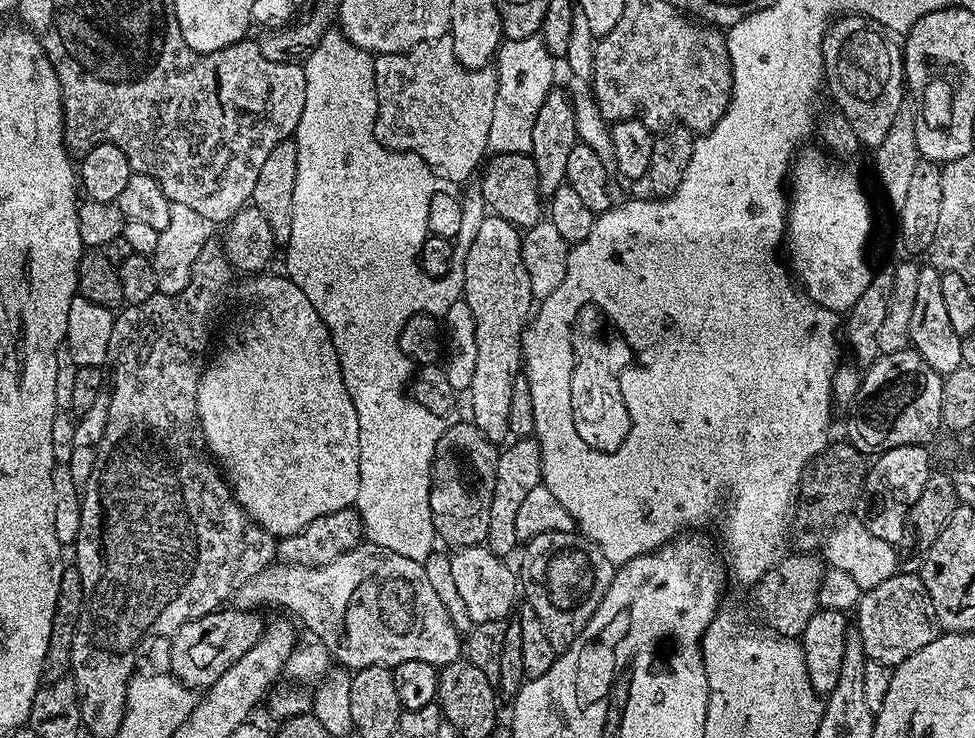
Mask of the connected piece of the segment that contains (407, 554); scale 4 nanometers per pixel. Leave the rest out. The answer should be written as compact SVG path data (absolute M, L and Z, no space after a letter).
M333 30L328 32L322 42L318 42L318 50L310 54L310 58L304 61L302 67L306 74L306 106L302 106L302 118L298 122L294 139L298 150L298 172L294 174L294 194L292 195L292 217L290 218L290 242L286 246L288 257L284 264L286 275L289 280L293 280L310 298L314 310L322 318L322 322L328 327L328 333L332 335L332 345L338 354L338 362L342 370L342 378L346 382L346 390L350 394L350 402L354 402L354 410L358 410L358 446L360 447L360 481L358 482L358 498L355 502L356 513L360 516L360 522L364 525L364 536L367 543L386 546L386 550L394 550L394 554L402 554L402 558L424 561L434 550L432 543L437 543L438 537L434 530L434 522L430 514L430 490L432 489L432 460L434 450L438 446L438 438L447 430L449 421L445 417L428 412L406 391L414 375L413 361L400 349L400 331L404 329L404 323L411 316L417 316L419 312L425 312L428 316L437 318L443 317L445 312L454 306L464 295L464 278L461 273L464 270L466 254L470 254L470 246L474 243L474 238L478 235L478 226L482 226L486 215L486 205L479 187L472 186L465 196L459 197L462 206L462 223L452 241L452 261L447 276L428 276L420 269L420 248L424 245L424 240L430 235L428 230L428 215L430 214L430 198L438 191L438 177L429 168L427 162L420 156L415 156L412 152L397 152L391 148L384 147L376 138L376 111L378 102L376 101L376 75L374 66L376 61L373 53L367 52L364 48L354 46L344 37L343 32Z

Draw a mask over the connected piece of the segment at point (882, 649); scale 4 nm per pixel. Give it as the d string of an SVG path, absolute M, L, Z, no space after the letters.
M897 571L896 575L886 578L886 582L867 589L854 609L854 622L858 624L865 657L885 666L901 664L942 634L934 614L934 602L930 602L923 580L911 572Z

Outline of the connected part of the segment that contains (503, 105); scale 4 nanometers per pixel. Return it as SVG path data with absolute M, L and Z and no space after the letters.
M539 37L509 40L505 39L494 57L498 94L494 98L494 115L490 121L488 147L493 153L531 153L530 138L534 131L534 118L538 109L546 102L546 94L554 91L557 57L552 56Z

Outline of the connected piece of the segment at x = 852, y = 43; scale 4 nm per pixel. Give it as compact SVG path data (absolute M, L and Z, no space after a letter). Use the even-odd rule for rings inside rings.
M844 14L829 23L822 42L827 95L832 95L831 103L846 116L868 150L882 146L882 138L906 104L902 48L891 39L895 40L867 16Z

